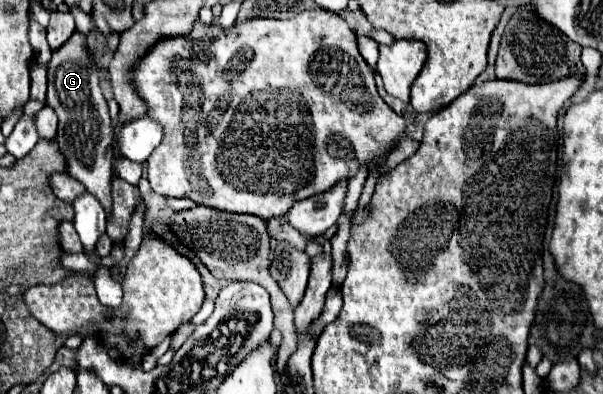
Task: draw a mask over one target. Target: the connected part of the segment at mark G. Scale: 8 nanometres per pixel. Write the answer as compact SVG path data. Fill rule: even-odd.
M73 34L59 50L53 52L49 62L49 90L47 106L51 106L59 118L59 130L55 142L67 160L67 172L77 178L89 192L93 192L111 212L111 176L113 176L113 124L109 124L109 108L99 88L97 70L91 70L91 58L81 34Z

